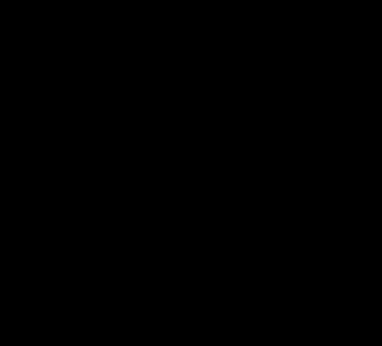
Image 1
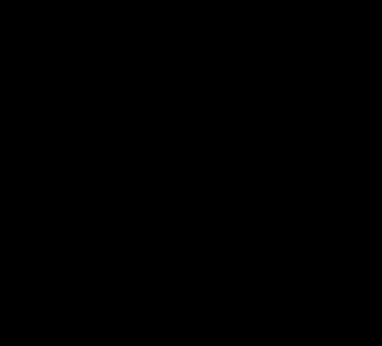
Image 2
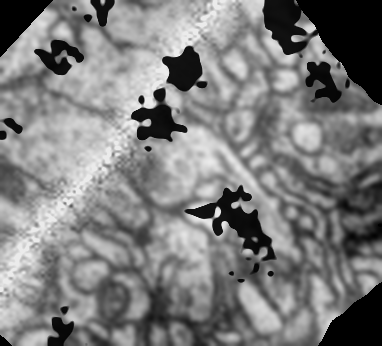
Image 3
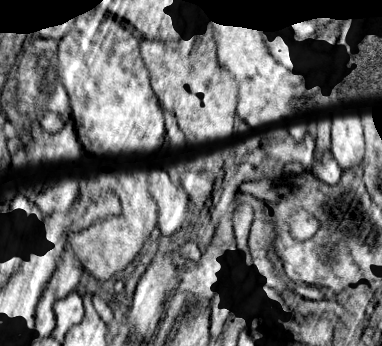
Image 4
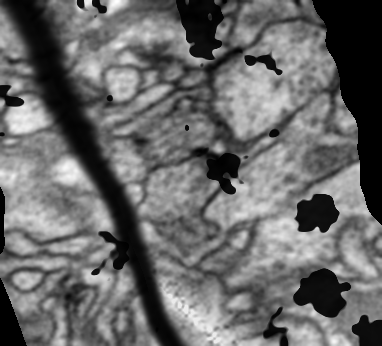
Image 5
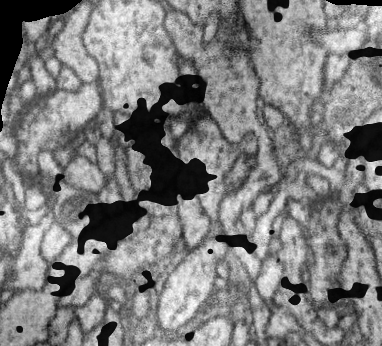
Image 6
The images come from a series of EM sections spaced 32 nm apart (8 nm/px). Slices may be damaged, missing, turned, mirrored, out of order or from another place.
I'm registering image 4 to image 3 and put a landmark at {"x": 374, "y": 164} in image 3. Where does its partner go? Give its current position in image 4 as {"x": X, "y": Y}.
{"x": 327, "y": 287}

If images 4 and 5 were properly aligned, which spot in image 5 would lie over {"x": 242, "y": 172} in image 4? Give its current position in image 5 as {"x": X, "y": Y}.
{"x": 174, "y": 266}

